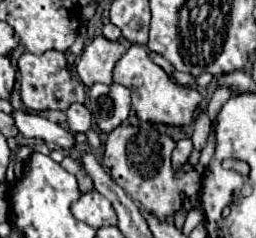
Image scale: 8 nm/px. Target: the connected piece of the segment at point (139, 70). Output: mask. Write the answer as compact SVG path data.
M132 44L126 54L118 60L114 68L114 82L130 88L132 92L132 108L140 122L156 122L168 126L188 126L192 124L196 110L202 102L202 94L196 88L176 84L158 64L148 56L148 48L142 44Z

